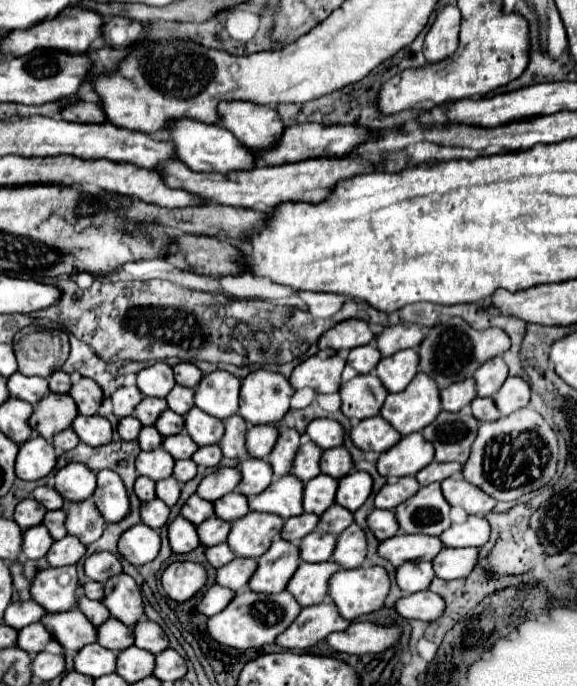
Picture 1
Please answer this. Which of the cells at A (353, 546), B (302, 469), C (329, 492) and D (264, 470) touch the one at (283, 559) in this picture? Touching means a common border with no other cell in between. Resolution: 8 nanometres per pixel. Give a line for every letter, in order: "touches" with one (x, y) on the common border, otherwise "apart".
A: apart
B: apart
C: apart
D: apart

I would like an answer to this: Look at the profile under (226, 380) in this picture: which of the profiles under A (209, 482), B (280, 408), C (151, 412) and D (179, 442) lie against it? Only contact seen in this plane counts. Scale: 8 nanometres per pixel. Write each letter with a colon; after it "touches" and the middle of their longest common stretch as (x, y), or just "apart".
A: apart
B: touches (238, 396)
C: apart
D: apart

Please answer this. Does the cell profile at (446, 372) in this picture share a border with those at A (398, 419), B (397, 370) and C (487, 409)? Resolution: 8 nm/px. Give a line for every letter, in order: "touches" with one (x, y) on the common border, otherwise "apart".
A: touches (431, 377)
B: touches (419, 359)
C: apart

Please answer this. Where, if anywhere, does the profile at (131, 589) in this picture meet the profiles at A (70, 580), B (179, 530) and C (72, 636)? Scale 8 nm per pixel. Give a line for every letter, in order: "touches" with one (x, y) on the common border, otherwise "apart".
A: apart
B: apart
C: apart

